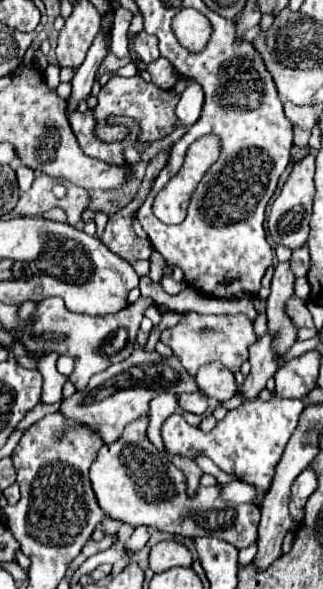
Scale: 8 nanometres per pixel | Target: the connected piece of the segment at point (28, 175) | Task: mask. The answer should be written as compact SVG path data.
M19 166L17 170L17 182L19 182L19 188L25 192L31 188L31 182L33 182L33 170L27 168L27 166Z

